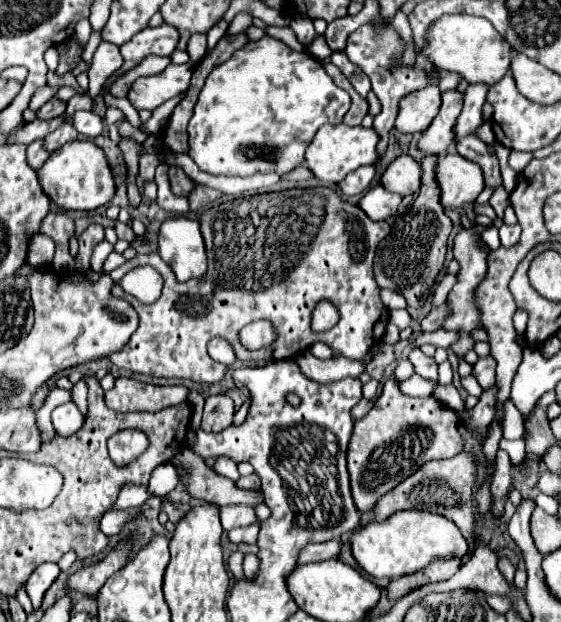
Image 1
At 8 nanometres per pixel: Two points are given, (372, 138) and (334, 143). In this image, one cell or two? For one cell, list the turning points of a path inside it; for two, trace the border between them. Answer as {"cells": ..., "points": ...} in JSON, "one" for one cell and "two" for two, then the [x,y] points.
{"cells":"one","points":[[344,148]]}

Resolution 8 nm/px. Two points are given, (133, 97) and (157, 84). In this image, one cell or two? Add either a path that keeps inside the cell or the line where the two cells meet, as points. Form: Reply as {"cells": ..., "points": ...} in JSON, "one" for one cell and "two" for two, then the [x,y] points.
{"cells":"one","points":[[145,92]]}

